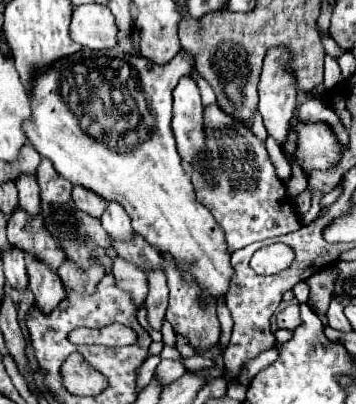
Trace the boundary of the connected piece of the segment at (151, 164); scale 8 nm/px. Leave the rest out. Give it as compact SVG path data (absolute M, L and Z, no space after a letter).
M181 48L167 64L155 64L145 57L132 57L129 63L139 74L141 92L155 116L151 138L137 144L131 152L115 152L87 132L91 120L85 118L85 106L77 106L83 102L85 80L85 70L81 72L79 68L89 68L83 54L63 58L35 78L31 102L33 118L25 124L25 132L35 150L49 158L63 178L75 186L89 188L105 200L121 204L137 234L145 236L159 254L169 254L175 262L181 262L179 266L185 272L199 278L201 306L205 306L209 298L217 302L219 298L225 298L225 292L229 292L229 280L233 280L225 236L209 210L195 200L191 178L181 166L181 156L177 154L171 132L171 94L177 80L191 74L195 66L193 52Z

